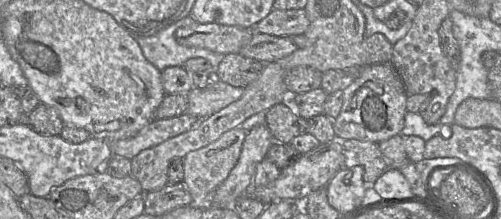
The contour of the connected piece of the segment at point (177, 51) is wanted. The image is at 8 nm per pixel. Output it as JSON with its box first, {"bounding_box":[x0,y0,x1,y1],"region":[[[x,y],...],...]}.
{"bounding_box":[135,16,221,73],"region":[[[186,16],[169,24],[155,34],[135,36],[135,39],[145,58],[160,71],[170,66],[183,67],[187,60],[201,57],[211,63],[216,73],[221,55],[204,48],[186,47],[176,41],[176,30],[178,28],[191,26],[194,23],[198,22],[195,22],[191,16]]]}

